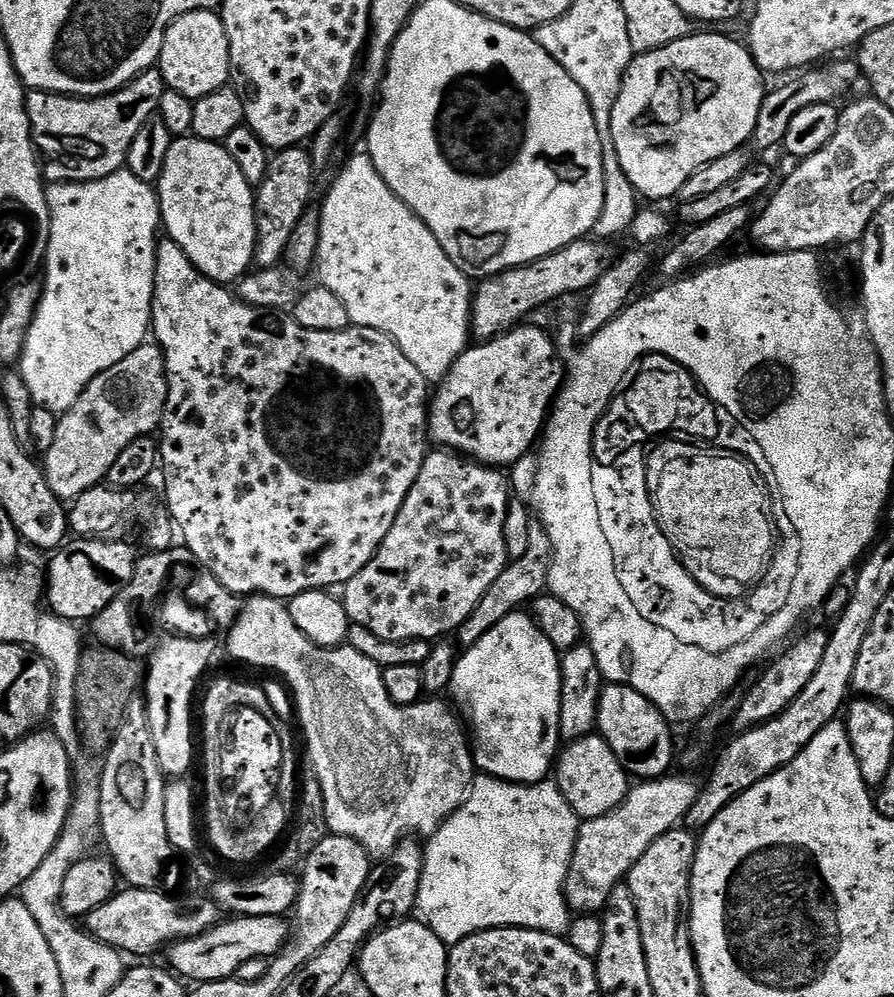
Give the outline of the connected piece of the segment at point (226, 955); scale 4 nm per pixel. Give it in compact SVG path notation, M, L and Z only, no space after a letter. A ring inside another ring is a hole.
M238 916L225 919L210 930L189 940L177 940L167 949L171 971L185 981L231 980L238 966L250 958L276 957L290 939L290 928L283 916ZM185 976L185 977L184 977ZM188 979L188 980L187 980Z

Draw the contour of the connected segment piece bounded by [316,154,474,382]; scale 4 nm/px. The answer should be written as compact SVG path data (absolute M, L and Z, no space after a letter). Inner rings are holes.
M367 154L349 158L344 172L337 174L336 181L333 182L332 189L329 190L328 197L324 200L324 205L319 205L318 211L320 213L320 241L316 251L316 264L318 269L320 268L319 283L323 287L329 288L334 294L338 294L342 306L346 306L349 321L355 327L378 330L382 334L386 334L396 343L398 350L402 350L402 354L406 354L406 358L410 358L410 362L414 362L414 366L418 366L418 374L422 374L424 380L429 382L444 380L446 374L454 366L454 362L470 344L472 299L474 297L473 281L448 257L446 250L442 250L442 242L438 242L438 238L434 238L430 226L426 226L426 222L422 222L422 218L418 218L418 214L414 214L414 210L410 210L410 206L406 206L406 202L402 202L402 198L393 194L390 186L386 186L382 174L378 174L378 170L374 166L372 157Z

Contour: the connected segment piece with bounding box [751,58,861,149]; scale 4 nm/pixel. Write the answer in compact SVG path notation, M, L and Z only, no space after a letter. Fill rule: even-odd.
M836 58L831 62L825 63L823 66L812 66L807 70L801 71L799 74L793 75L789 84L784 84L781 88L776 88L767 93L762 102L762 110L758 110L758 126L754 126L754 134L751 138L753 145L757 144L760 148L777 148L779 149L786 138L786 129L790 127L790 122L794 118L794 114L798 114L798 110L806 110L806 106L814 106L815 104L831 104L839 101L839 96L844 96L852 87L855 86L856 80L861 79L860 69L857 61L840 60L844 58Z

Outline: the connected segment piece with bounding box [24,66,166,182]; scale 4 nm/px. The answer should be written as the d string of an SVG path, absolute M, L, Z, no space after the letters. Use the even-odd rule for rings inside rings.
M153 66L141 76L135 76L126 87L119 88L109 96L60 96L57 92L29 91L24 97L24 105L30 120L32 142L36 145L39 155L46 161L42 168L45 181L101 180L121 171L127 165L130 145L134 143L138 130L146 126L151 116L159 113L165 89L166 85L159 67Z

